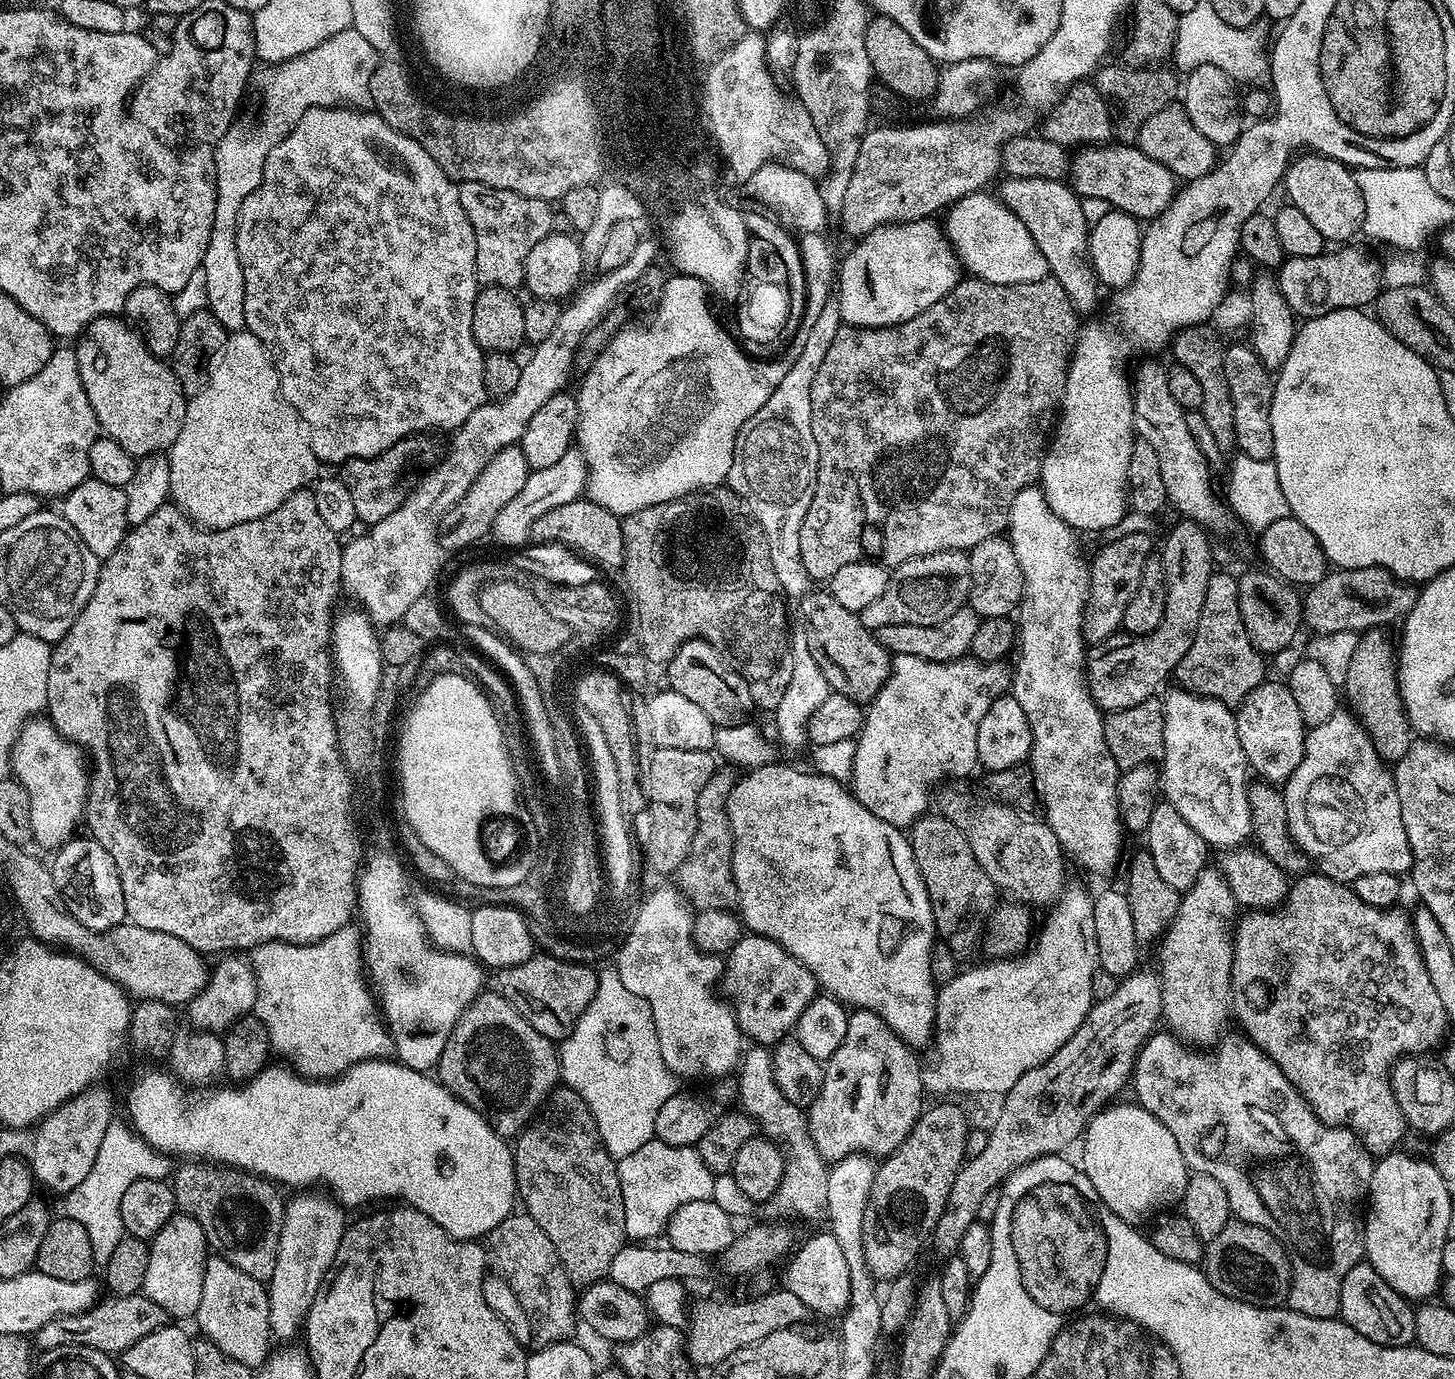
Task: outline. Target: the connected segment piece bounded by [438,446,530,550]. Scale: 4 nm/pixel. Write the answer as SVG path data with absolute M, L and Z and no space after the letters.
M518 446L503 448L500 452L490 458L490 462L478 474L478 478L470 486L470 490L458 503L453 504L442 517L442 523L438 528L438 541L441 549L468 548L475 540L487 537L492 530L492 523L495 522L502 506L526 486L526 478L529 474L528 463Z

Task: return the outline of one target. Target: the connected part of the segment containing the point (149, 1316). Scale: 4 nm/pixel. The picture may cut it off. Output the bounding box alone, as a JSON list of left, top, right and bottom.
[34,1295,170,1354]

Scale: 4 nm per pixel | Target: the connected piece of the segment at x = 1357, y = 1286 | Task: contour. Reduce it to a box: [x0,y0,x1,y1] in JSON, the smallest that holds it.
[1339,1262,1415,1348]

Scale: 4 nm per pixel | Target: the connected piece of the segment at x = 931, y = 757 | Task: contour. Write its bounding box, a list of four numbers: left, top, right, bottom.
[850,654,1010,830]

